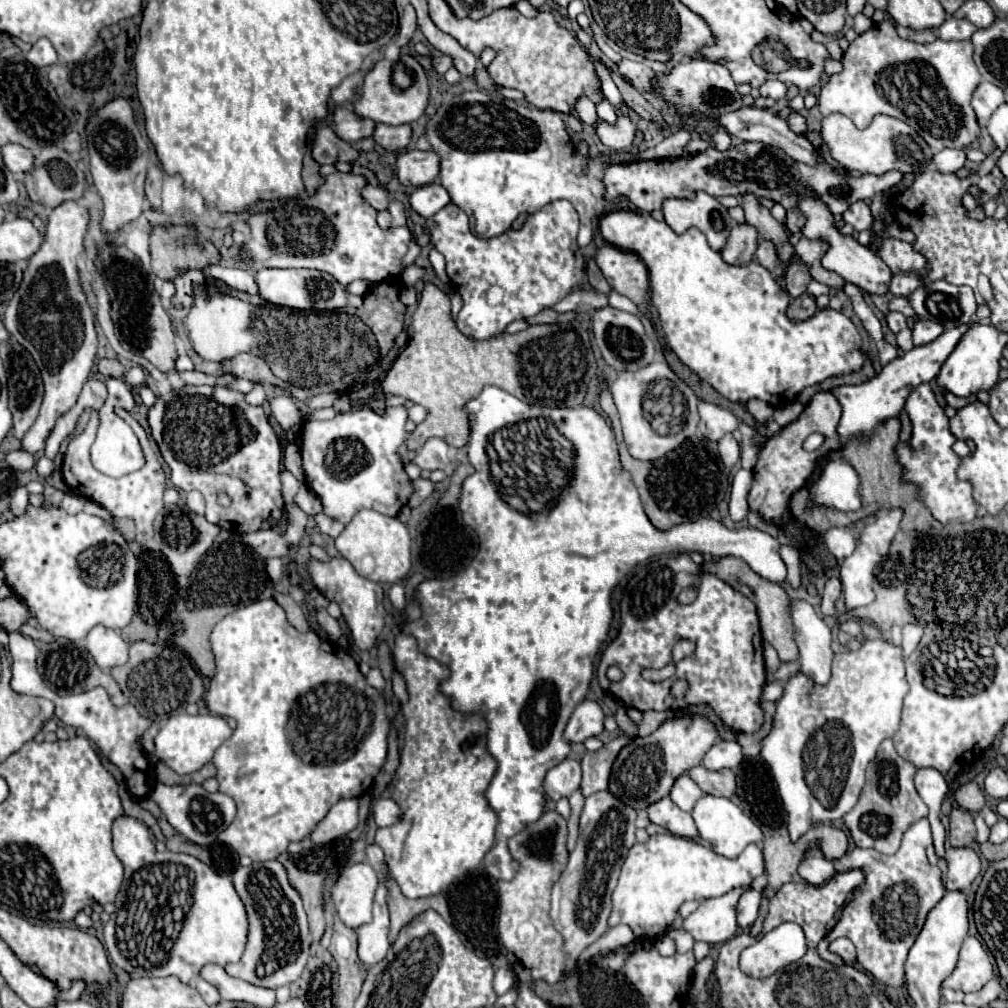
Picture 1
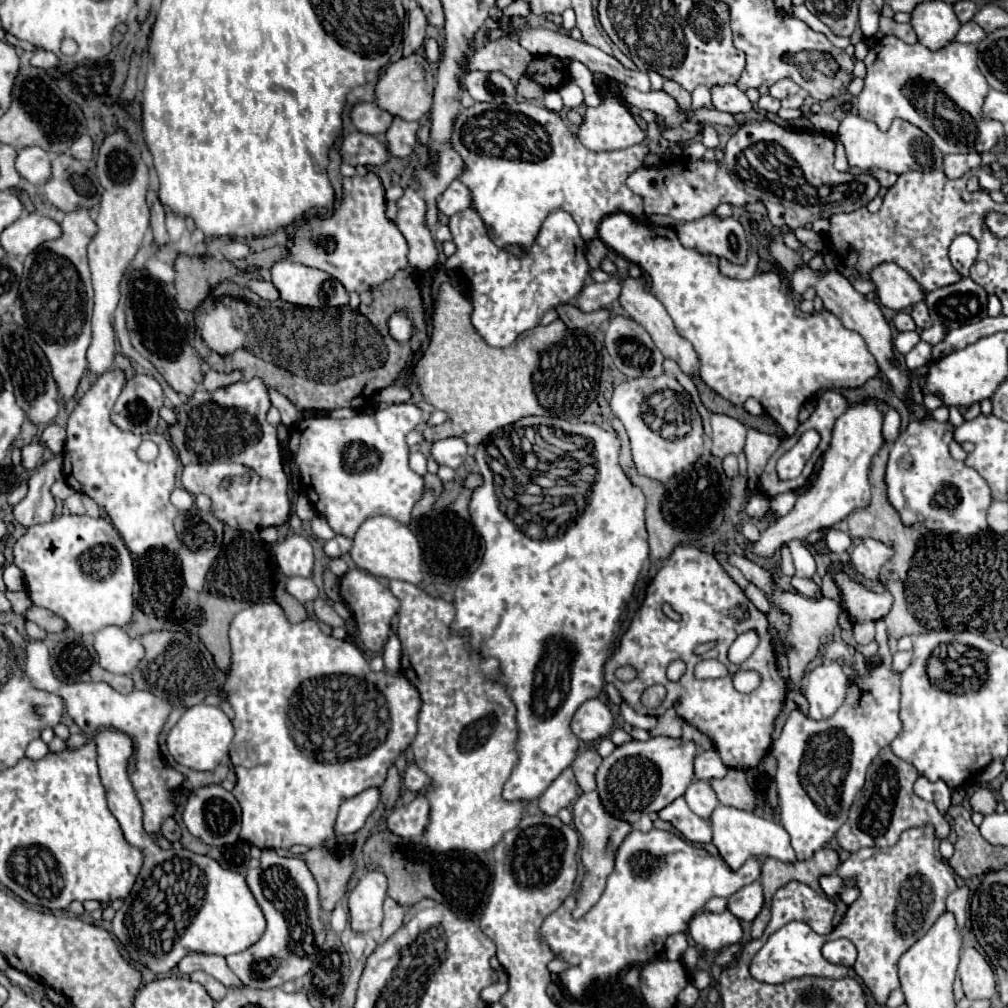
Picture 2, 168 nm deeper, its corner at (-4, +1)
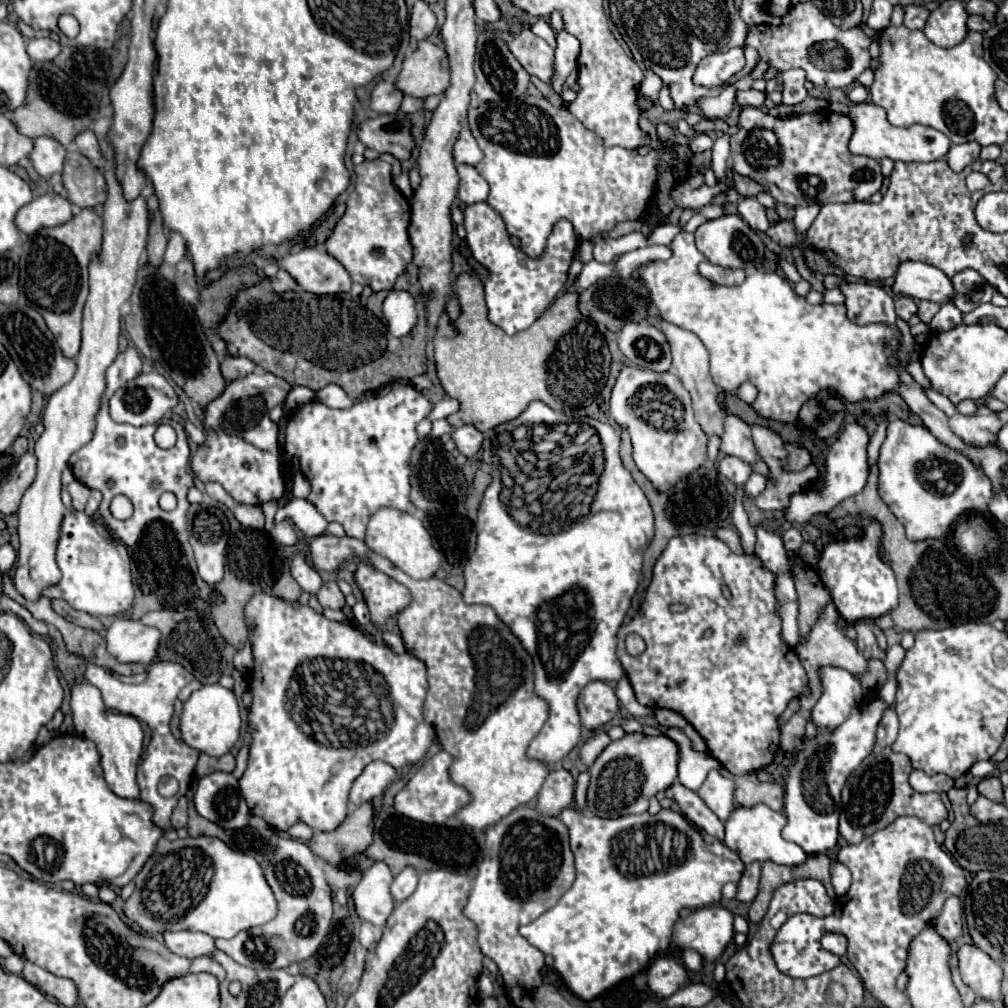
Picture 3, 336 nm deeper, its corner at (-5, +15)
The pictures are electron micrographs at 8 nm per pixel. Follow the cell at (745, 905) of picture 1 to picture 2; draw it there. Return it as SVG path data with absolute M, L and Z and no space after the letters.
M753 882L749 886L743 886L739 892L735 892L727 906L729 910L739 918L739 920L747 920L753 922L757 918L757 914L761 912L761 906L764 905L763 888L759 882Z

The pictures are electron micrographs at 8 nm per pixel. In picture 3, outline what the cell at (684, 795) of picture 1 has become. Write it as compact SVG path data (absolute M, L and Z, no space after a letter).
M714 768L704 784L698 790L698 796L706 802L706 806L722 820L726 822L732 814L732 808L736 808L734 802L734 784L732 780L724 778L718 768Z

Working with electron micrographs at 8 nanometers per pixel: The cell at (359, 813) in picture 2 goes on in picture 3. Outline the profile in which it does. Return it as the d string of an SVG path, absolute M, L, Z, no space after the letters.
M374 760L370 762L362 774L354 780L354 786L350 790L350 802L354 806L360 806L364 802L370 802L376 796L382 796L386 786L396 778L396 768L388 762Z

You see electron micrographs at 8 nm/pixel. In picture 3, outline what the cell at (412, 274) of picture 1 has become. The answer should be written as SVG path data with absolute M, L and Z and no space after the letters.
M486 202L464 208L464 226L468 232L466 240L474 258L490 272L490 278L484 284L490 320L496 326L500 326L506 334L526 330L566 286L568 268L578 248L572 224L568 220L560 220L548 238L546 252L536 260L528 258L522 250L512 246L502 216L496 210L492 210Z

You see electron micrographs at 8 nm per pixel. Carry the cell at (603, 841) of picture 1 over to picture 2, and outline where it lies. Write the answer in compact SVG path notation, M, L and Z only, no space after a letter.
M589 792L589 794L579 796L579 800L573 806L573 822L575 822L577 832L583 838L583 842L581 842L583 876L581 876L581 882L575 888L577 906L573 910L573 918L581 918L601 898L601 894L605 890L605 884L607 884L607 878L609 878L611 870L615 870L615 854L617 854L619 846L623 844L623 840L627 838L627 834L633 830L633 824L623 822L621 818L615 818L613 814L607 814L607 810L603 810L603 804L599 802L597 792Z

